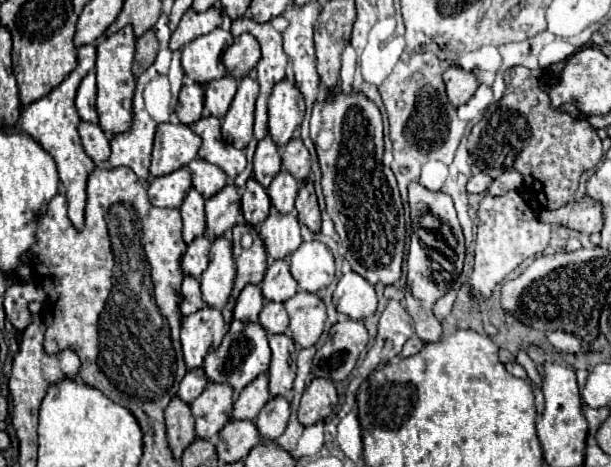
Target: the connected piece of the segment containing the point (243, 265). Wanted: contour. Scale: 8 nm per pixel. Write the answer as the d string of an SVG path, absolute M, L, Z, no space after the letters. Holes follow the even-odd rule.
M238 223L234 227L234 263L236 263L234 289L232 289L226 306L221 311L227 324L230 324L233 320L233 309L242 287L246 287L246 285L260 285L260 281L264 279L264 273L266 273L266 249L264 249L264 243L258 237L256 229L246 225L246 223ZM244 231L248 231L254 237L254 245L248 251L244 251L240 247L240 237L242 237Z

